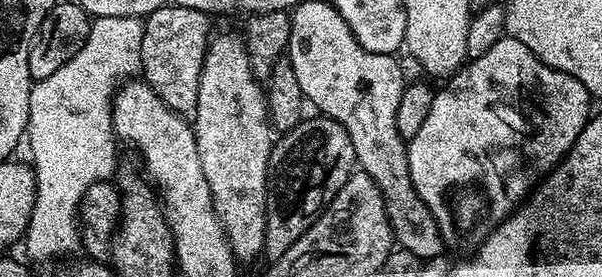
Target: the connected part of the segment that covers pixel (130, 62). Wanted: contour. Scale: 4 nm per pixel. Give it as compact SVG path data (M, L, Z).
M100 18L90 21L88 38L60 70L48 74L48 78L36 80L30 86L30 105L28 106L28 126L25 143L30 143L34 155L34 205L30 221L26 227L24 245L38 260L50 260L61 252L78 252L80 248L80 225L78 207L88 190L101 180L109 181L114 172L114 123L110 109L114 93L127 80L137 77L142 70L142 43L144 42L143 21L132 18Z

